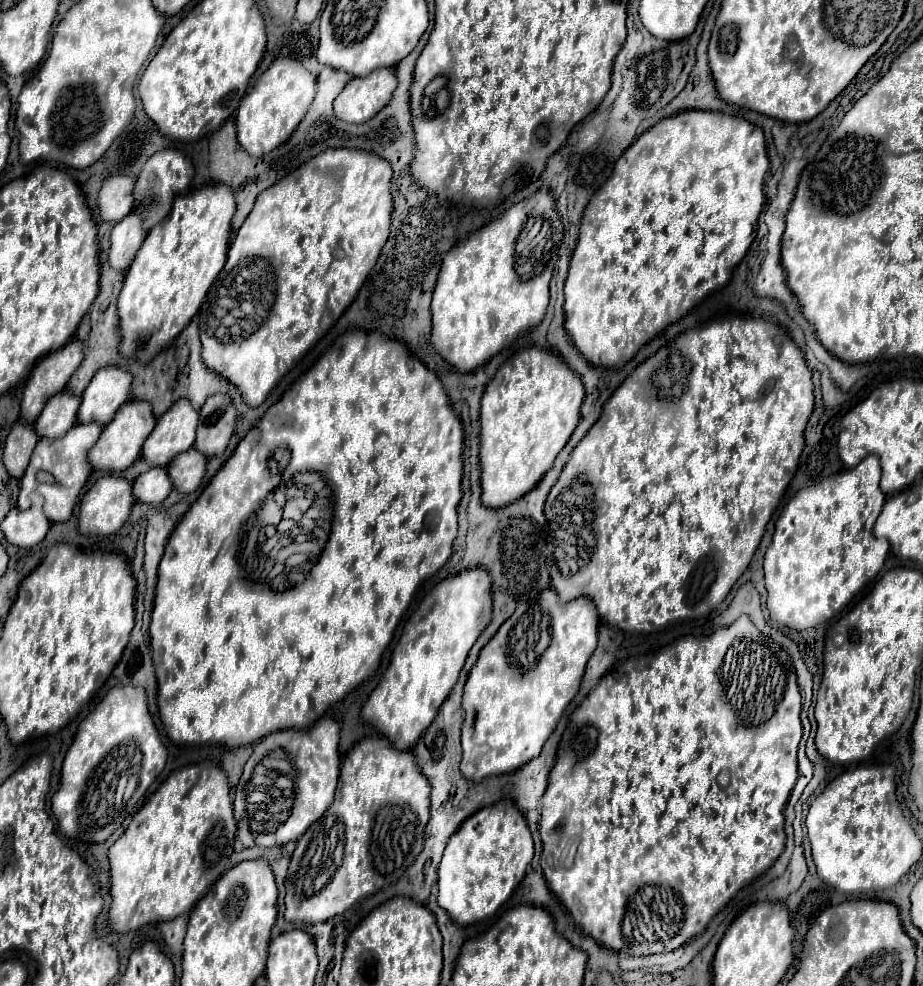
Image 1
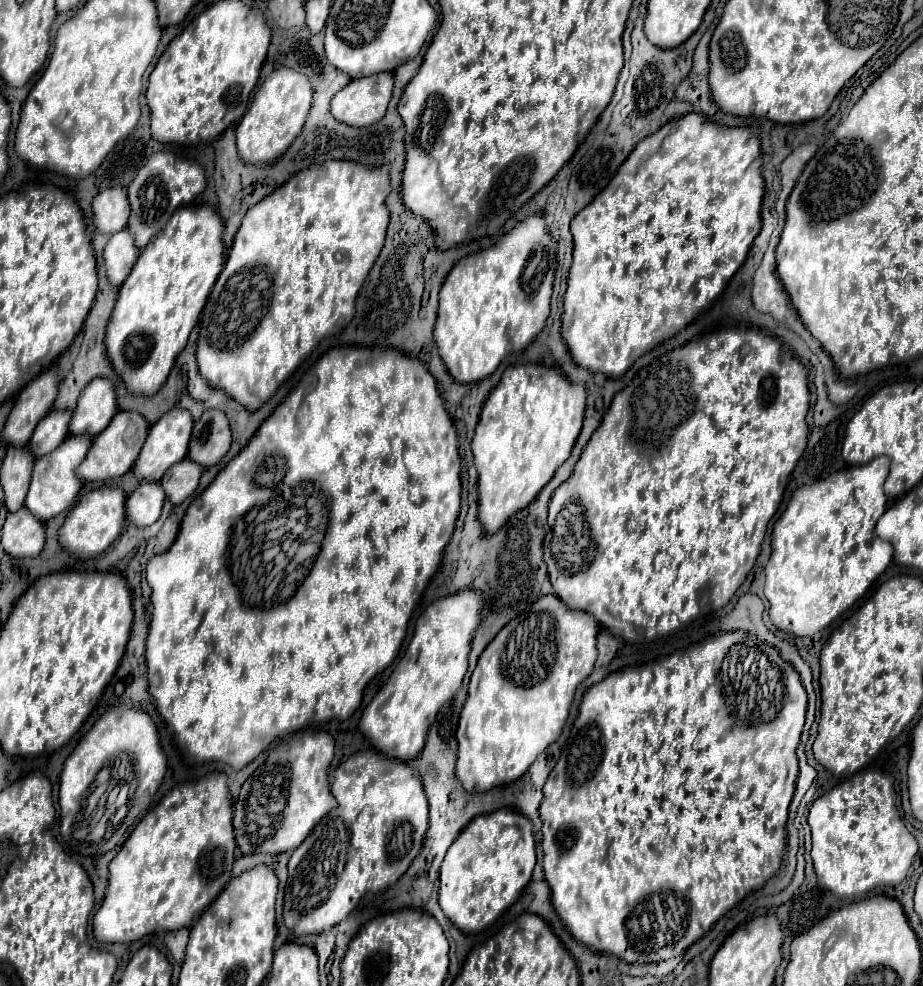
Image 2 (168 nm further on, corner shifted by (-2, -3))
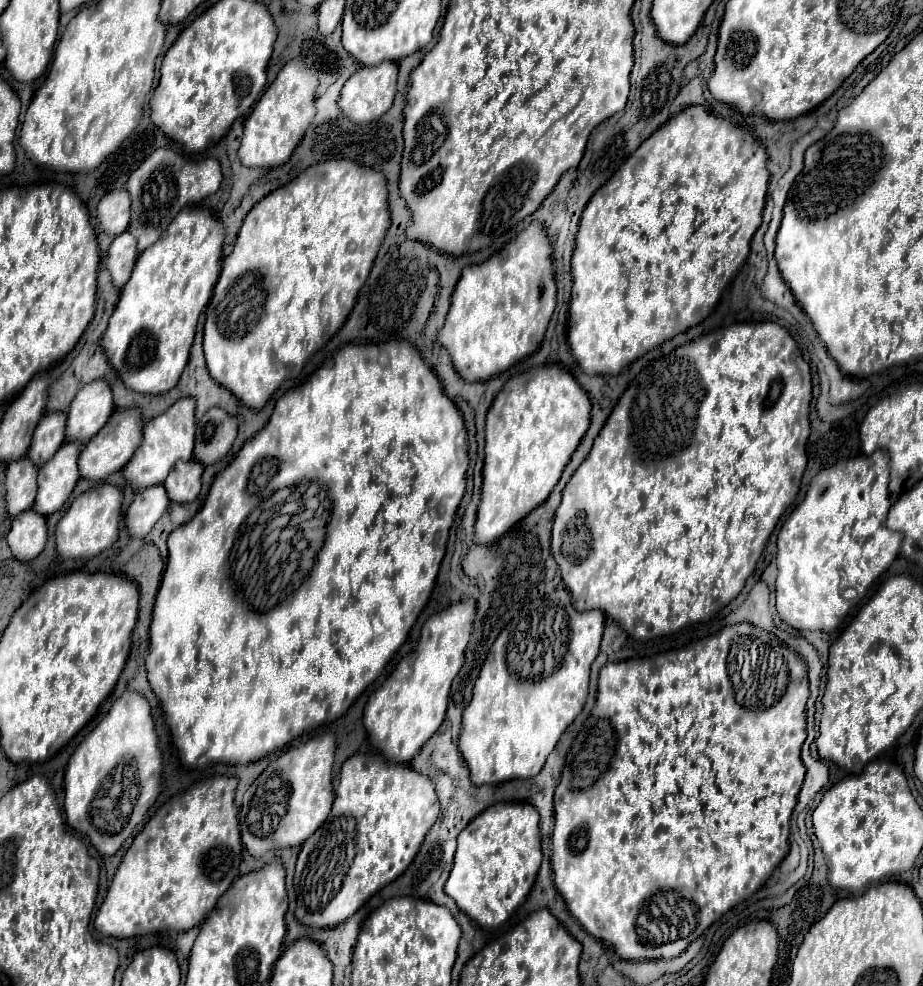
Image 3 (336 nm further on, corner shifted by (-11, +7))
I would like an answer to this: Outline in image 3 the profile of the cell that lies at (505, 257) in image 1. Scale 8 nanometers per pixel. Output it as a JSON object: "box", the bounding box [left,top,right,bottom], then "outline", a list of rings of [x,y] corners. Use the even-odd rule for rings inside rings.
{"box":[438,222,556,380],"outline":[[[532,222],[502,252],[462,270],[438,340],[448,350],[456,372],[464,380],[488,380],[538,350],[554,306],[556,280],[552,244],[546,228],[540,222]]]}

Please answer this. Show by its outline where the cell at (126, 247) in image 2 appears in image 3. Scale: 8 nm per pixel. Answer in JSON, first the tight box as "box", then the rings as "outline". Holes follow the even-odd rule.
{"box":[106,230,138,288],"outline":[[[126,230],[122,234],[118,234],[110,248],[108,248],[108,258],[106,258],[106,268],[110,270],[110,276],[112,276],[112,284],[116,288],[122,288],[132,270],[134,270],[134,264],[136,264],[136,258],[138,258],[138,248],[136,248],[136,238]]]}

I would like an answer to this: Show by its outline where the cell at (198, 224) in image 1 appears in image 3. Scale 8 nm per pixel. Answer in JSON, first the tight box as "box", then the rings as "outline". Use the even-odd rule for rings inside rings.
{"box":[102,206,224,394],"outline":[[[186,206],[170,222],[166,234],[140,254],[102,336],[106,356],[126,388],[162,394],[178,384],[188,362],[198,316],[210,302],[220,276],[224,238],[222,222],[208,208]]]}

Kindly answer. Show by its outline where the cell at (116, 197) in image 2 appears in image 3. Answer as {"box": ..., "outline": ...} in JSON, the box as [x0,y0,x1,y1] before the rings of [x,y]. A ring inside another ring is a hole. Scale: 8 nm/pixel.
{"box":[98,190,130,236],"outline":[[[112,190],[98,202],[98,220],[106,234],[116,236],[128,228],[130,222],[130,194],[122,190]]]}

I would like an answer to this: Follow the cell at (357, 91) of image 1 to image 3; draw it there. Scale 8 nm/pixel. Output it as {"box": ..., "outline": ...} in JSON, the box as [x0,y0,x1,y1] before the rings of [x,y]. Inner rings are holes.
{"box":[340,62,398,122],"outline":[[[380,62],[378,66],[368,66],[368,68],[360,68],[356,70],[344,84],[342,94],[340,94],[340,108],[342,112],[352,120],[352,122],[372,122],[376,118],[380,118],[382,114],[386,114],[394,102],[396,96],[396,74],[398,74],[398,66],[394,62]]]}

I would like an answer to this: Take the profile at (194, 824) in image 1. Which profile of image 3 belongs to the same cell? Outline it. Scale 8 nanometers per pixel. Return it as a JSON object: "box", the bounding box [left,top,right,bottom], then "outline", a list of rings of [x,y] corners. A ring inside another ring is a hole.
{"box":[94,776,242,938],"outline":[[[210,776],[204,782],[192,784],[186,792],[164,803],[154,818],[148,820],[144,832],[126,850],[112,886],[94,918],[94,926],[104,936],[132,938],[162,930],[190,930],[198,926],[216,906],[218,898],[228,890],[238,876],[242,842],[238,826],[238,808],[234,804],[238,778],[236,776]]]}

